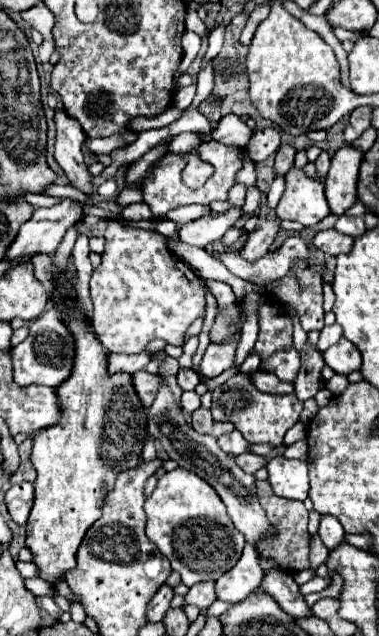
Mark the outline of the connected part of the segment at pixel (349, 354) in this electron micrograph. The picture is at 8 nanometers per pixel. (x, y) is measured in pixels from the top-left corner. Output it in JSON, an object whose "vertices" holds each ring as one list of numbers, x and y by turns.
{"vertices":[[344,337,336,345,328,347,322,355,324,355,324,361,328,367,332,367,336,373,344,373,344,375,360,369,360,363,362,363,362,357,360,357,360,351,356,349,356,345]]}

